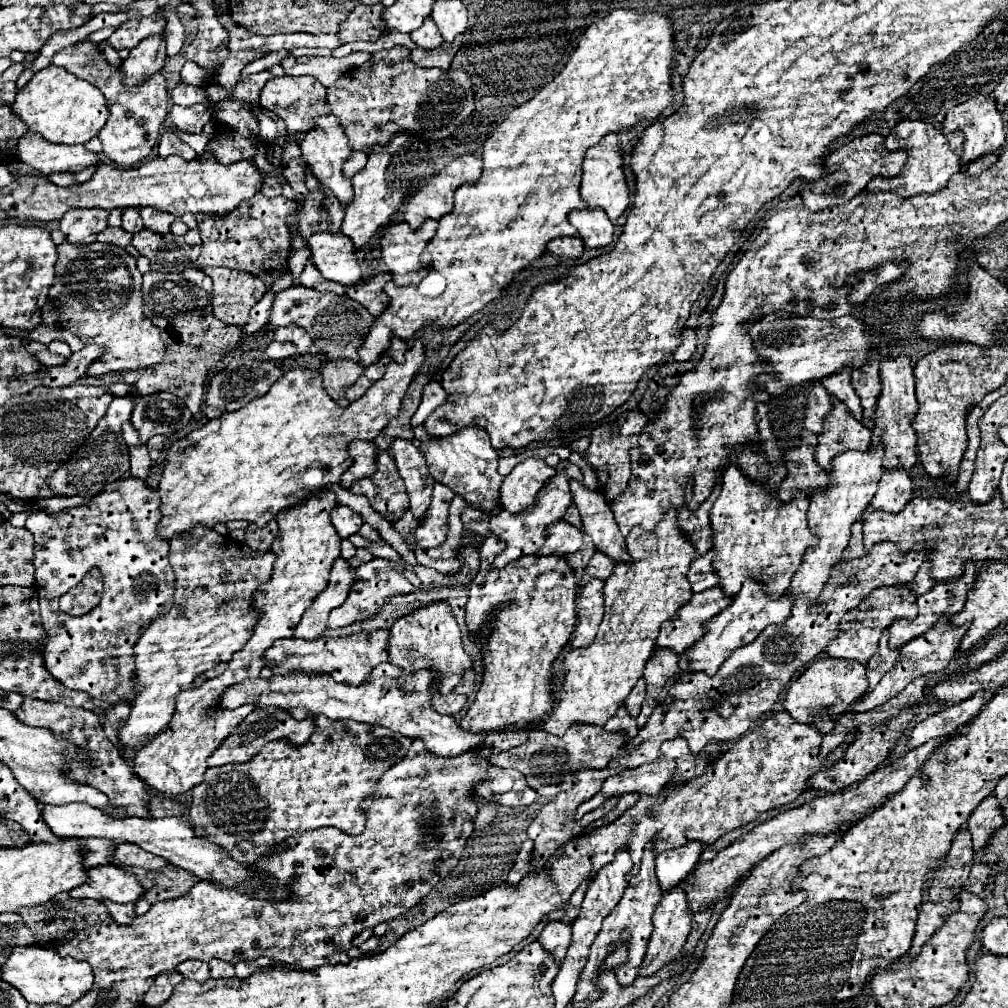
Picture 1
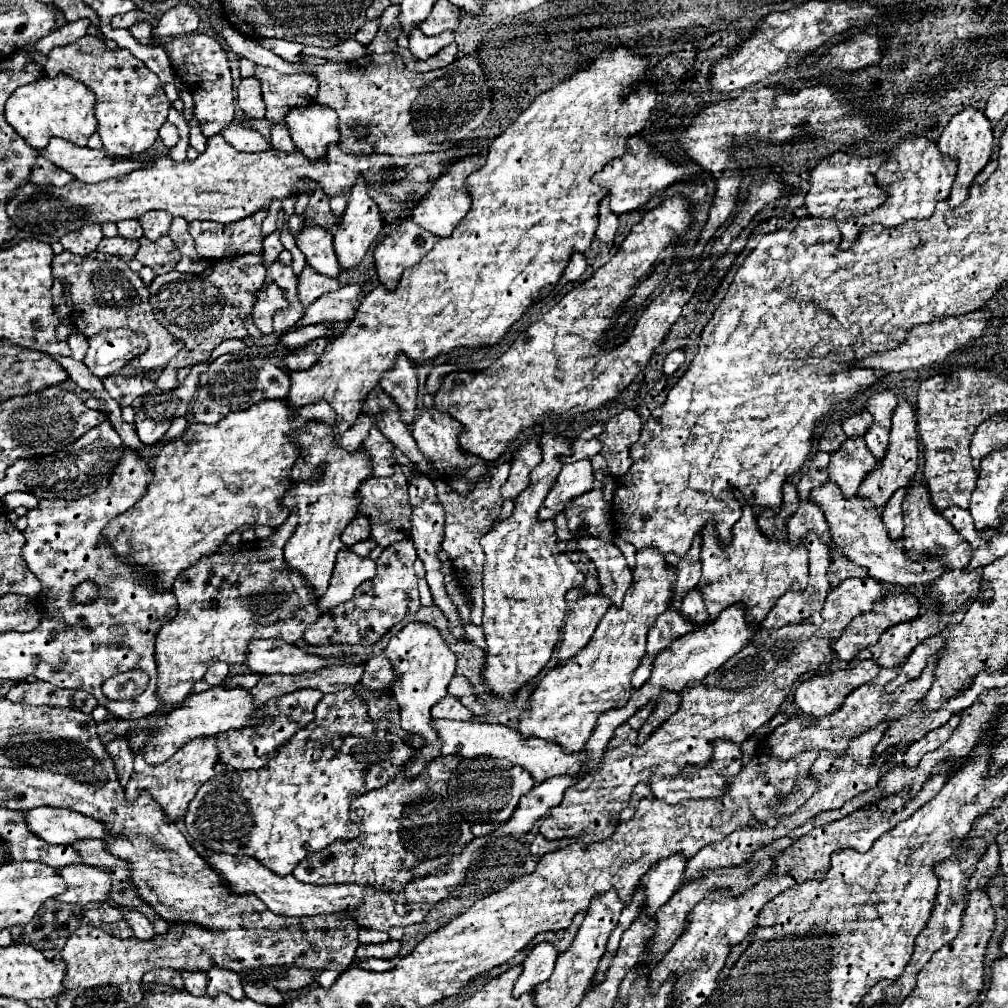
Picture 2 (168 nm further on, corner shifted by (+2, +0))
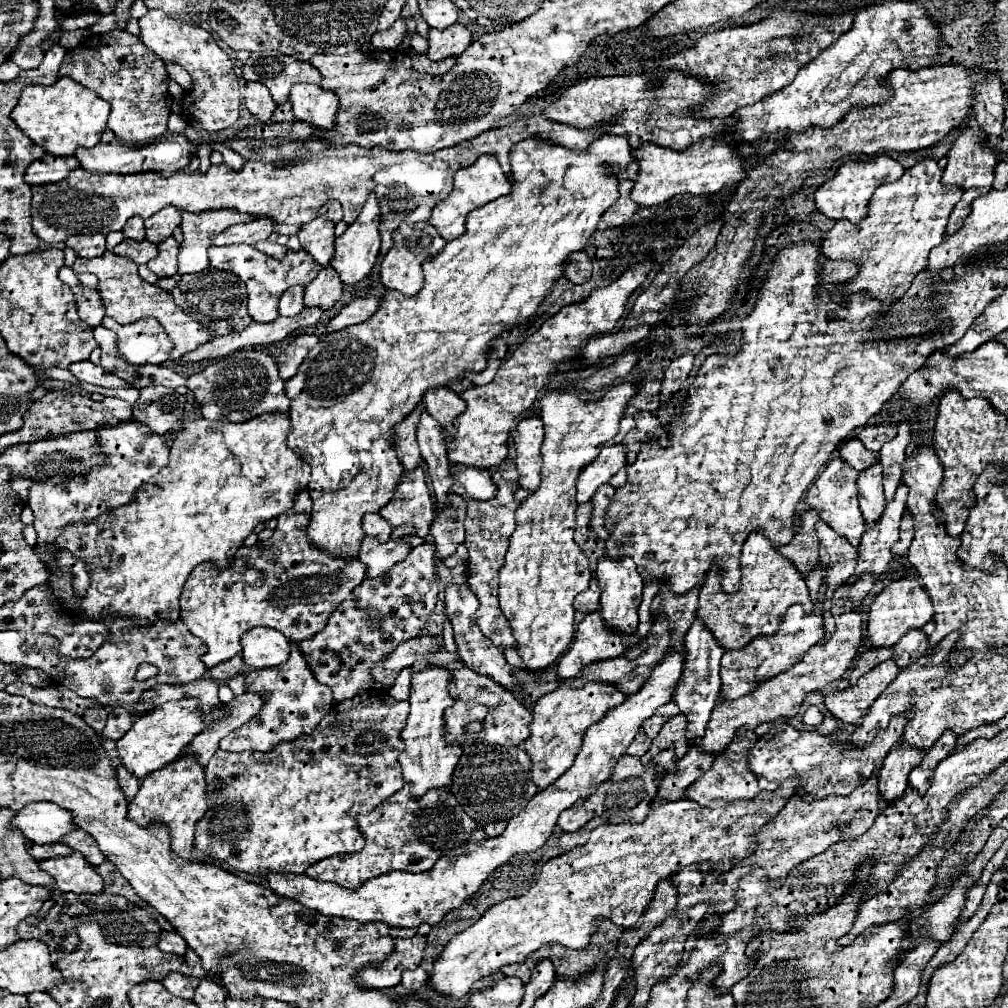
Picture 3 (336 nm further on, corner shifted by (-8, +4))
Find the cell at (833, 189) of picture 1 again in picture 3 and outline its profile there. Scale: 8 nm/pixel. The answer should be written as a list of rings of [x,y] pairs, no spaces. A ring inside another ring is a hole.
[[[887,154],[875,155],[875,158],[869,158],[865,162],[845,162],[831,180],[827,180],[823,186],[819,186],[819,190],[815,192],[815,206],[827,218],[849,220],[853,224],[859,224],[867,214],[867,204],[869,204],[875,188],[881,184],[887,184],[887,182],[895,182],[895,180],[899,180],[899,176],[903,176],[899,162],[895,162]]]

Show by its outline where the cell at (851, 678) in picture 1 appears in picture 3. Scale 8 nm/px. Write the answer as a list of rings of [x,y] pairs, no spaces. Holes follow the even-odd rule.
[[[885,660],[869,674],[865,674],[857,682],[857,686],[849,686],[847,690],[841,690],[837,694],[827,694],[825,706],[835,718],[843,720],[845,724],[857,726],[867,714],[869,706],[883,694],[883,690],[895,680],[897,674],[897,664],[893,660]]]

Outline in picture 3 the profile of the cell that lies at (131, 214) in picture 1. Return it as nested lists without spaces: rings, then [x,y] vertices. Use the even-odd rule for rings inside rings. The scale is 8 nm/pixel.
[[[133,216],[131,220],[127,220],[127,224],[123,226],[123,234],[125,238],[131,240],[145,240],[145,226],[143,226],[143,218],[141,216]]]

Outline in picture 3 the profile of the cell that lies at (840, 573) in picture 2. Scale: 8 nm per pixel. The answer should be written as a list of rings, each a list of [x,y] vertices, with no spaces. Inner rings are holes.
[[[865,574],[865,576],[861,576],[857,580],[857,584],[853,584],[853,588],[851,586],[841,586],[835,592],[833,600],[831,600],[831,614],[833,616],[841,616],[845,612],[859,610],[861,604],[863,604],[863,600],[865,600],[865,596],[869,594],[873,582],[875,582],[875,578],[871,574],[869,576]]]

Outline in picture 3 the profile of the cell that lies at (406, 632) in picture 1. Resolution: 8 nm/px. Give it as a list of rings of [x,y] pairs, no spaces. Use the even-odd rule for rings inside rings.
[[[427,668],[423,672],[413,674],[411,678],[411,712],[407,718],[407,726],[401,732],[401,740],[405,742],[403,754],[399,754],[399,764],[403,768],[403,778],[411,784],[411,796],[419,798],[431,788],[449,788],[451,774],[463,754],[461,748],[447,744],[443,736],[443,712],[455,700],[449,696],[451,672],[447,668]]]

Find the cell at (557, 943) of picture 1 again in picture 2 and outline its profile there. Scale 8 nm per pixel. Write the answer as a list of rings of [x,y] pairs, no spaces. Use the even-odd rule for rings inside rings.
[[[539,942],[523,962],[523,974],[519,976],[513,996],[521,996],[523,992],[533,990],[537,984],[545,982],[553,974],[553,964],[557,960],[557,950],[549,942]]]

